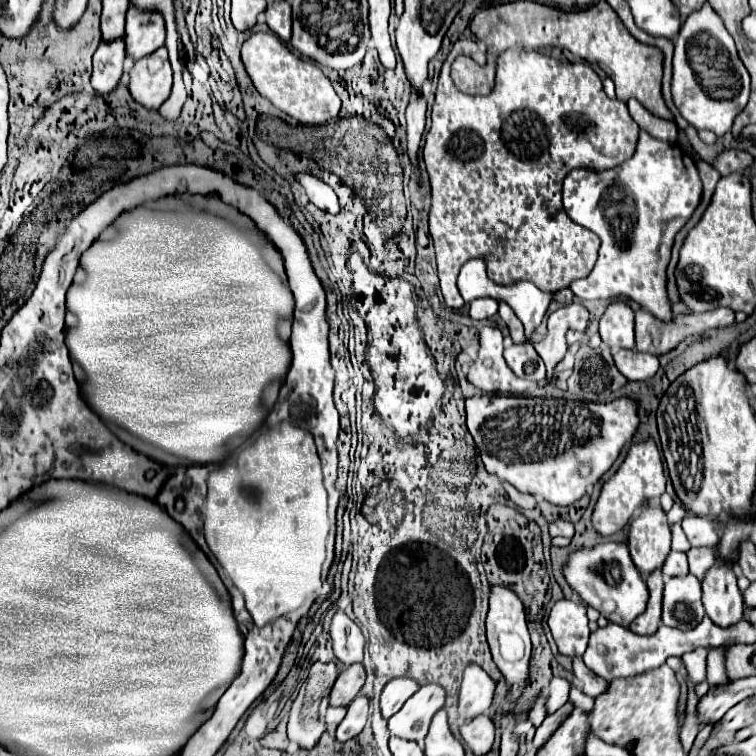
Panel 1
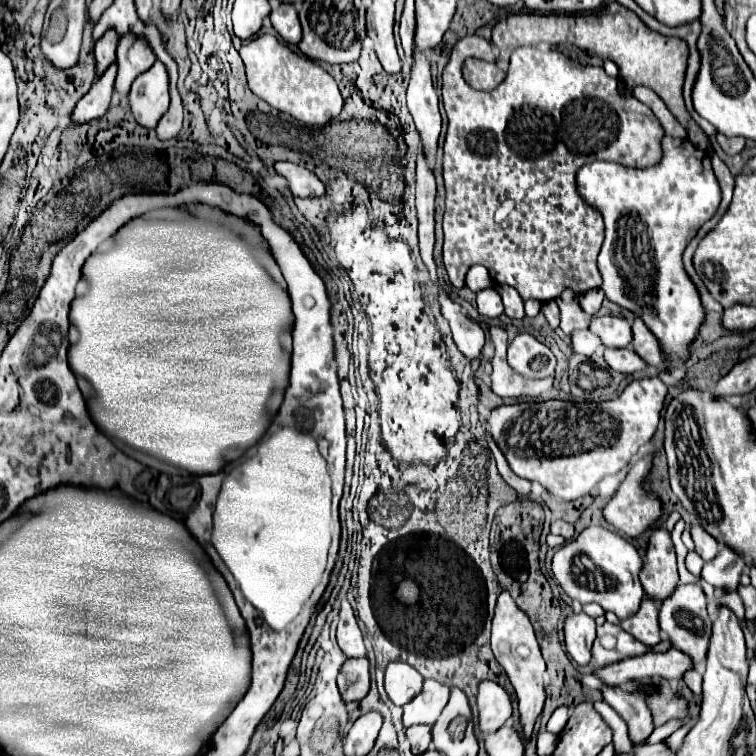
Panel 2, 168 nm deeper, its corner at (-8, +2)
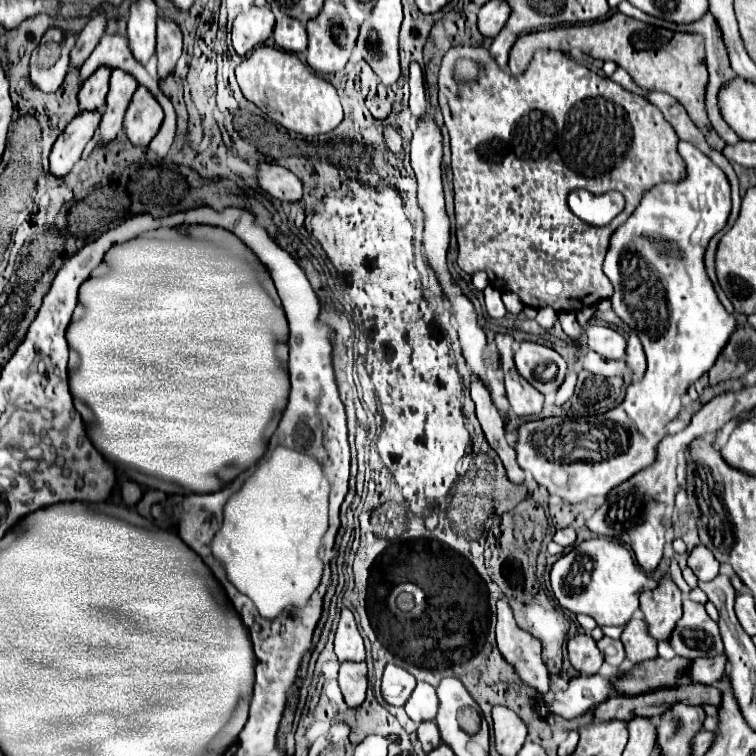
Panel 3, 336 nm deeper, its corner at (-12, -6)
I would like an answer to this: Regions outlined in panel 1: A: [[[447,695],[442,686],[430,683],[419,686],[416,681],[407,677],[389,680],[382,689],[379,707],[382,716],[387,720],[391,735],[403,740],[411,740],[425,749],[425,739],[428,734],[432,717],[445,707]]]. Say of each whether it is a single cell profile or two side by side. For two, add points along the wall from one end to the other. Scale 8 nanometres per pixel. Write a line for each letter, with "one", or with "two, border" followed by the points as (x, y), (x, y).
A: two, border (420, 686), (401, 708), (387, 720)

